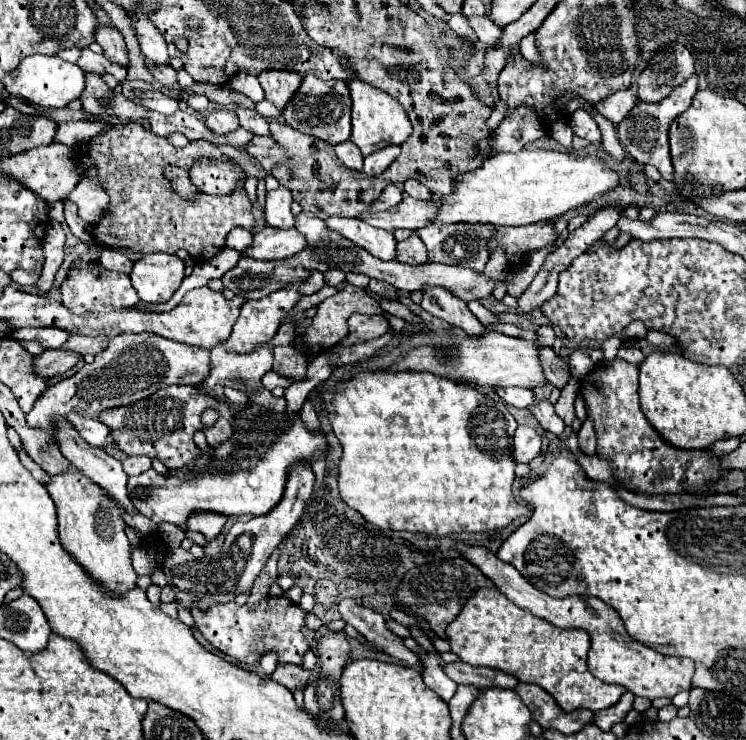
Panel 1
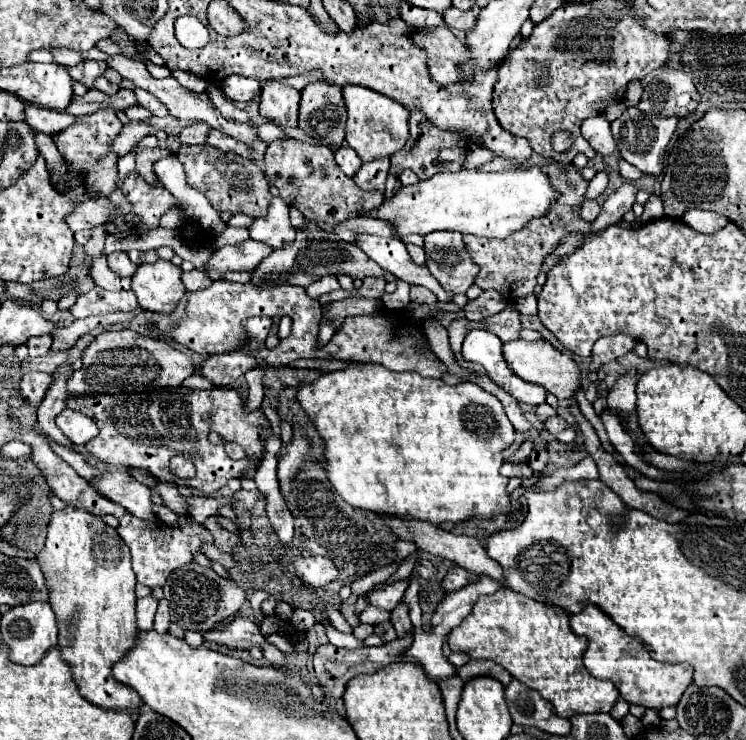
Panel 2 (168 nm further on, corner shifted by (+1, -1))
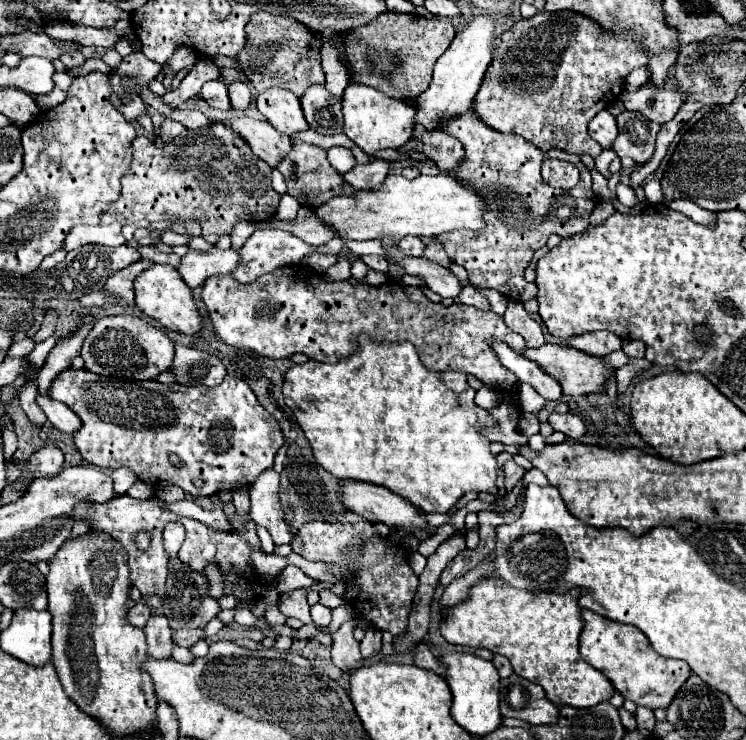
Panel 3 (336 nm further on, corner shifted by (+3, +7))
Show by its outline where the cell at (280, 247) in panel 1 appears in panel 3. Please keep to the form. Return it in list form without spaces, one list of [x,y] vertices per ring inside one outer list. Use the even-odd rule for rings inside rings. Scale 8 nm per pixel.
[[[214,246],[210,252],[188,250],[188,254],[182,258],[178,272],[190,288],[196,288],[212,274],[234,272],[238,264],[240,264],[240,252],[236,248],[220,250]]]

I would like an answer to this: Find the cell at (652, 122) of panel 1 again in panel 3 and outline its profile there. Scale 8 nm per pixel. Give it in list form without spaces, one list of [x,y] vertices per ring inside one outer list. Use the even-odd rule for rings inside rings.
[[[624,110],[616,116],[618,122],[618,138],[612,144],[612,150],[624,158],[630,156],[636,164],[646,164],[656,146],[656,136],[662,124],[644,118],[640,112]]]

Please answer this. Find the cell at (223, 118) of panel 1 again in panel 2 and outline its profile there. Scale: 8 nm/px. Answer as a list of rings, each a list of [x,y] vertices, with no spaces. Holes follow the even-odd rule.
[[[198,122],[198,124],[192,124],[192,126],[186,126],[180,130],[180,142],[182,144],[206,144],[206,134],[208,134],[210,126],[204,124],[204,122]]]

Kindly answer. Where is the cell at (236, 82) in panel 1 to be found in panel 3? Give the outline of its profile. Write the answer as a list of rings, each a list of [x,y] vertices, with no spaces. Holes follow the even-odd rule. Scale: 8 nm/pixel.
[[[234,80],[230,86],[228,86],[228,92],[230,92],[230,102],[232,102],[232,108],[236,110],[242,110],[250,104],[252,100],[252,94],[250,94],[250,88],[240,82],[240,80]]]

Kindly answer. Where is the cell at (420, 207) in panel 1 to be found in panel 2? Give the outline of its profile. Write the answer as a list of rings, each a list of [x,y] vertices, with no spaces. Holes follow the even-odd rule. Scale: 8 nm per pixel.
[[[356,216],[356,218],[350,218],[342,224],[338,224],[334,228],[334,232],[338,234],[340,240],[350,242],[350,244],[356,244],[358,234],[376,234],[376,236],[394,236],[396,234],[394,228],[390,224],[386,224],[384,220],[362,218],[362,216]]]

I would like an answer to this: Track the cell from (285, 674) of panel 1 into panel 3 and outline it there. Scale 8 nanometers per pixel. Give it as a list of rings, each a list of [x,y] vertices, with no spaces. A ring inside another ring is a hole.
[[[182,628],[182,630],[176,630],[174,636],[172,636],[180,646],[186,646],[190,648],[194,642],[198,642],[198,638],[204,638],[204,628]]]

